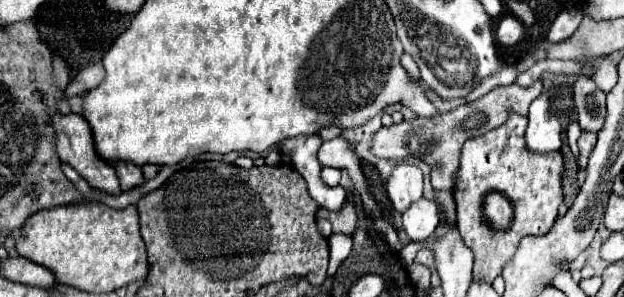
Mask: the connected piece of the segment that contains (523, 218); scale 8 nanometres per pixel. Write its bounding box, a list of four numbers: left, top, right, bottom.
[454,115,564,281]

